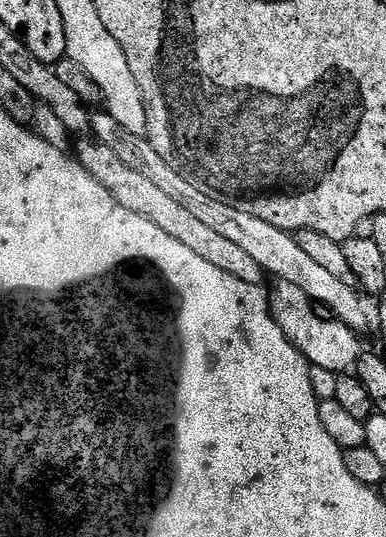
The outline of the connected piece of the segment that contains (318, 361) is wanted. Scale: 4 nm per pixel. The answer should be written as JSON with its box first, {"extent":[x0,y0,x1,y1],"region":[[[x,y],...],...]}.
{"extent":[268,280,364,374],"region":[[[283,280],[277,281],[273,286],[275,288],[269,289],[268,292],[270,312],[288,338],[288,342],[292,342],[296,350],[300,350],[300,354],[311,366],[339,374],[349,373],[357,365],[358,358],[364,351],[363,341],[358,333],[340,321],[323,315],[316,307],[315,301],[310,300],[308,294],[304,294],[304,290],[300,290],[300,286],[292,286],[292,282]]]}

